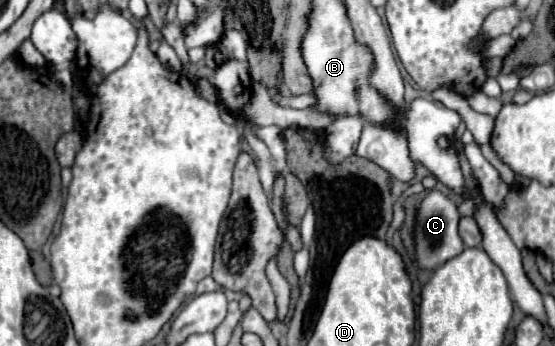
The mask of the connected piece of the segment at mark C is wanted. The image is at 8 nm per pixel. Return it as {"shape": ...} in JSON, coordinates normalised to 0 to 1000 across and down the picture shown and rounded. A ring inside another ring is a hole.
{"shape":[[[777,549],[762,578],[759,601],[748,613],[748,653],[744,653],[744,688],[748,688],[748,757],[755,775],[784,780],[791,763],[805,757],[809,746],[831,734],[838,723],[834,694],[823,676],[827,653],[827,613],[823,590],[798,555]]]}

